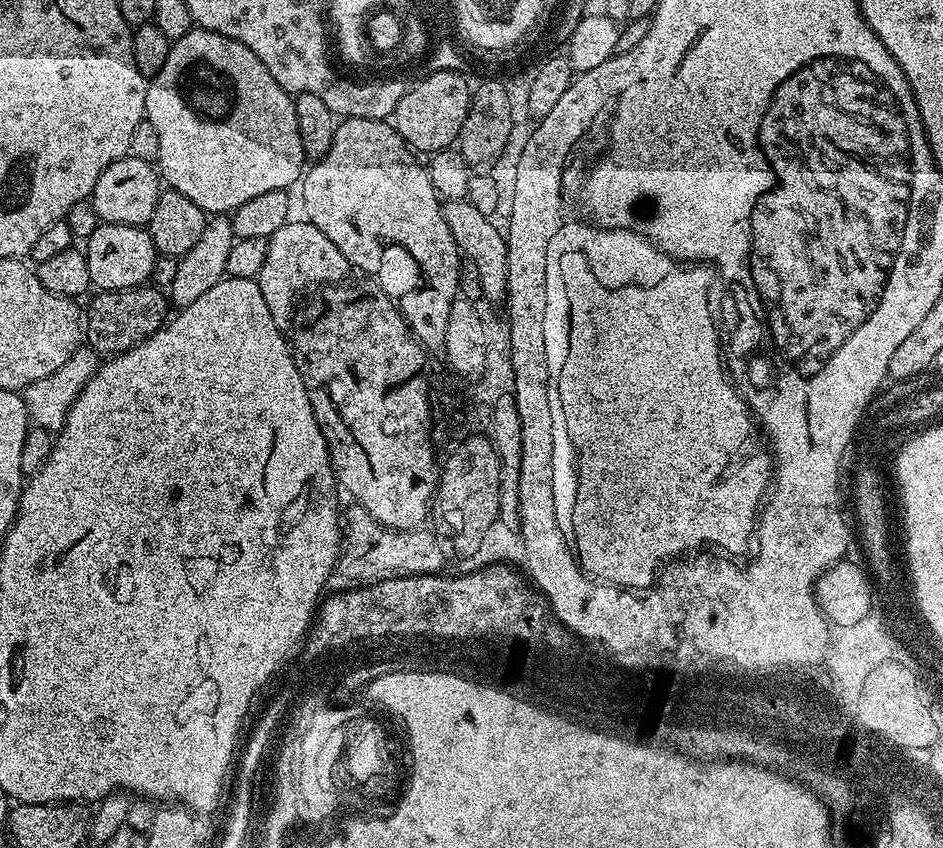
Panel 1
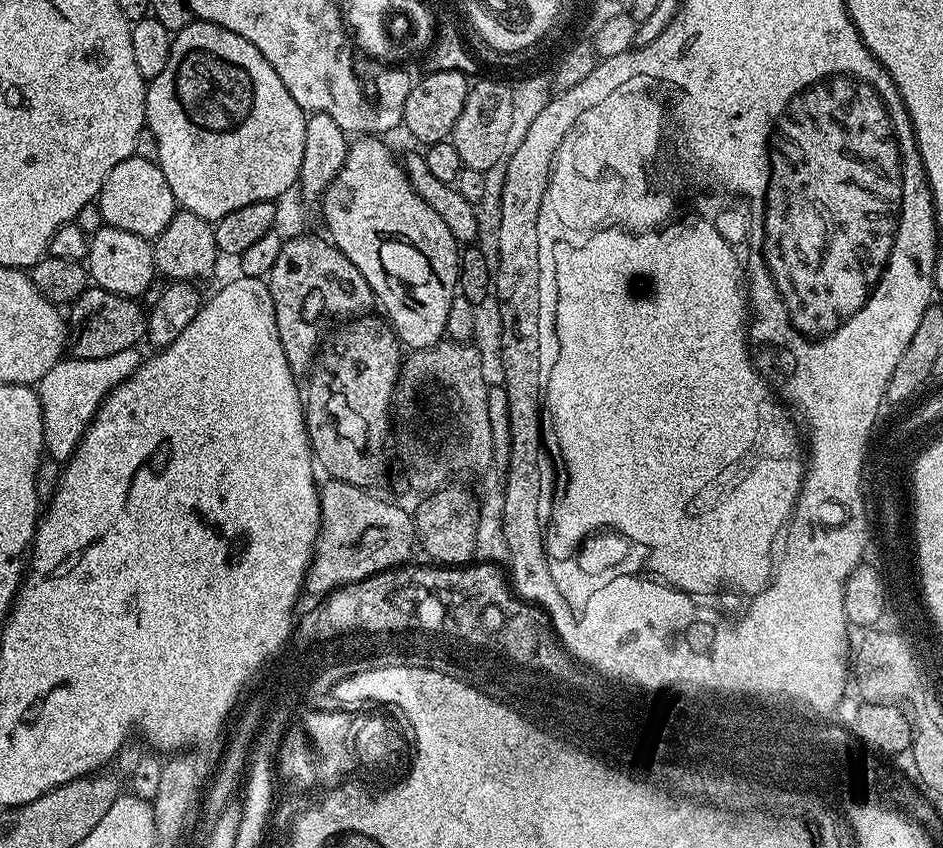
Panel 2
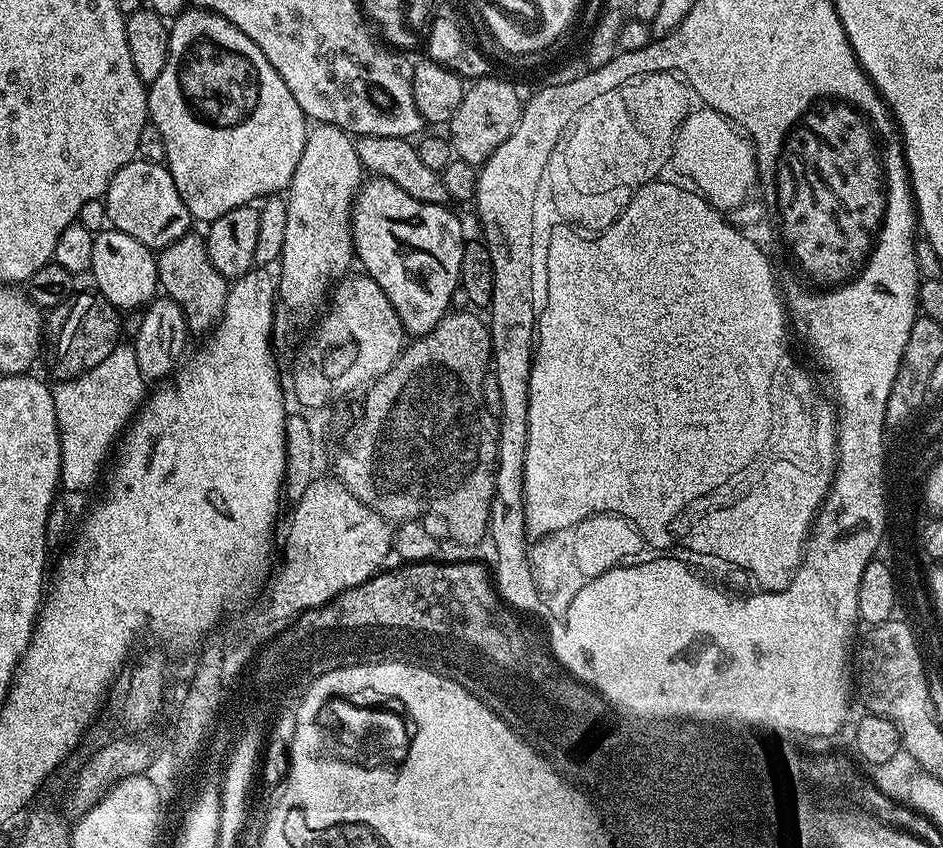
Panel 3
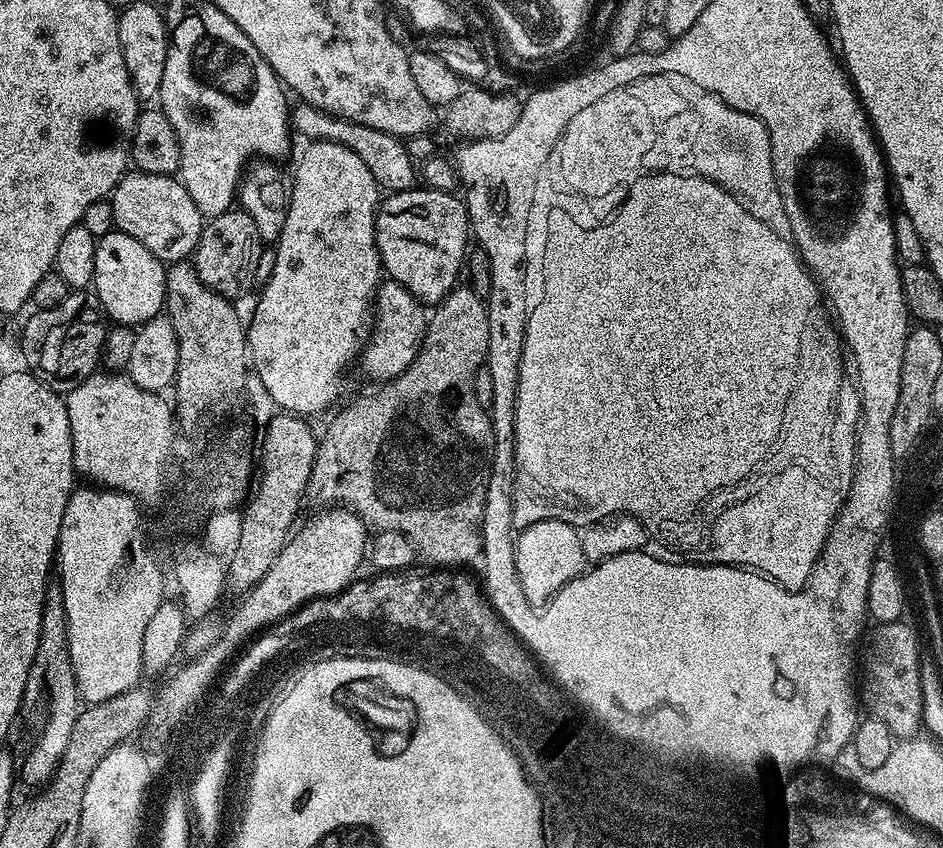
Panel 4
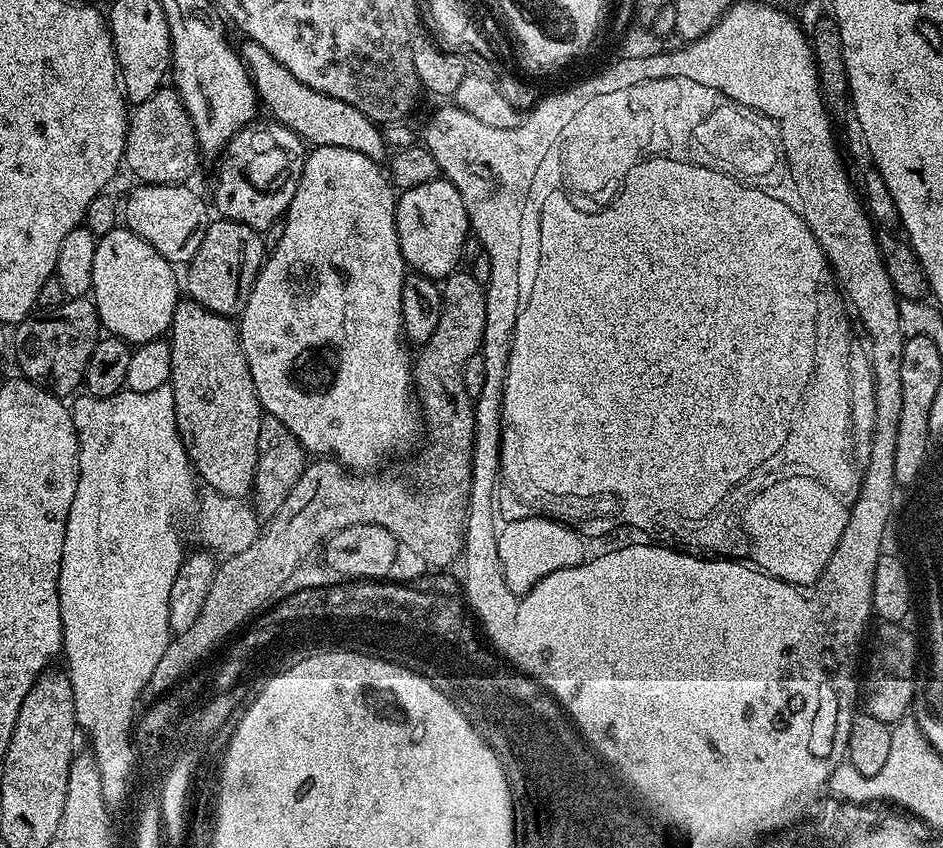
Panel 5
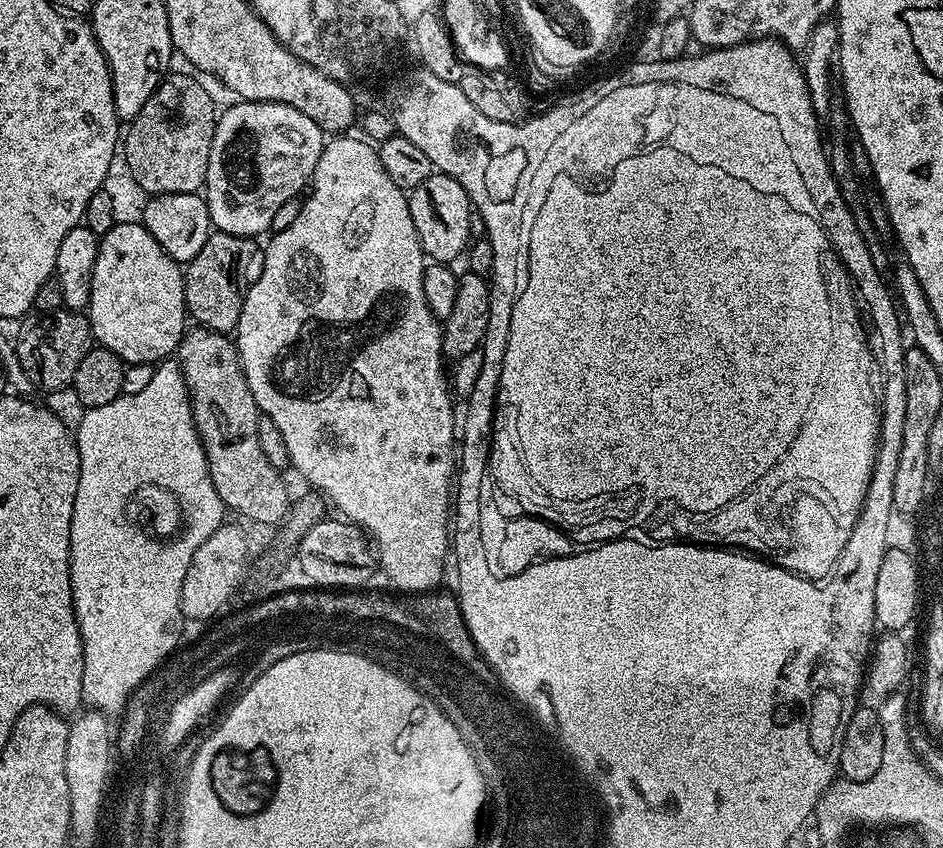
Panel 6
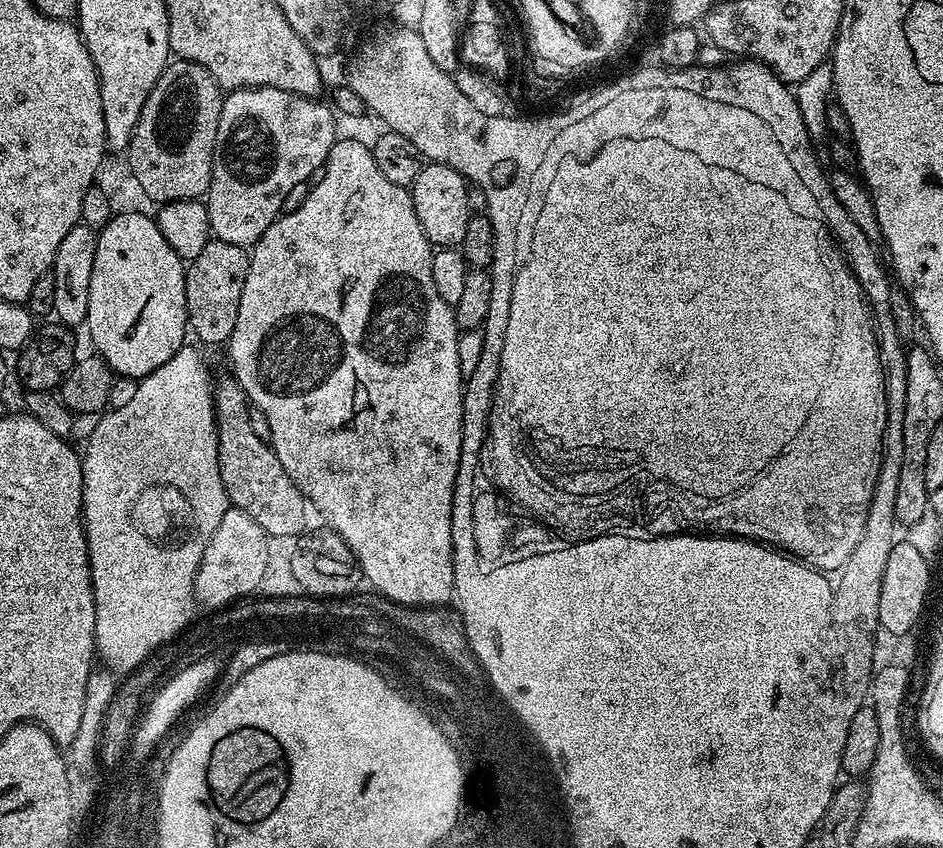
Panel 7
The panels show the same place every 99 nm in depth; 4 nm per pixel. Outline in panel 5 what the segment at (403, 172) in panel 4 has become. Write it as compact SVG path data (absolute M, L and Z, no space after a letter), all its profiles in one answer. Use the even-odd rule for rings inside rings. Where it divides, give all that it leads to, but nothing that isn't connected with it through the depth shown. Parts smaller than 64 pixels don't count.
M251 42L245 45L242 48L244 65L252 75L259 103L268 107L268 112L272 115L269 117L275 123L294 130L308 146L342 146L342 150L358 150L358 154L366 154L366 158L377 162L385 159L386 143L381 125L366 118L362 110L338 98L330 98L330 94L310 90L310 86L298 82L298 78L294 78L294 74L290 74L290 70L286 70L286 66L274 58L274 54L262 50L262 46Z

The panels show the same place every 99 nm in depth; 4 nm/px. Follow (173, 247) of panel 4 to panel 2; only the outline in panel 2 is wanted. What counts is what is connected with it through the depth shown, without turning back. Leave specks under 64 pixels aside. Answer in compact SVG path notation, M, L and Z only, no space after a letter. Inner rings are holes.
M137 156L118 162L118 166L114 166L110 174L106 174L98 203L107 227L130 230L130 234L138 234L149 242L155 240L158 234L162 234L166 226L170 226L170 218L174 218L178 210L174 194L166 183L159 164Z

